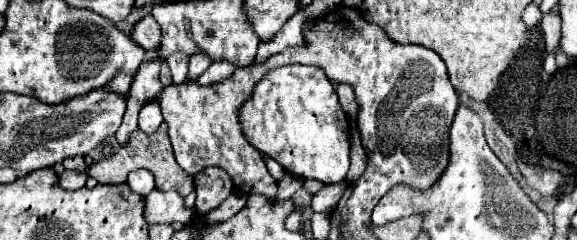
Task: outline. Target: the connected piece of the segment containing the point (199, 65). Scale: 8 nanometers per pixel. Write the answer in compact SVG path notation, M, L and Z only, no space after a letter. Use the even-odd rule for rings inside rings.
M193 54L189 60L189 80L197 80L211 66L211 58L207 54Z

